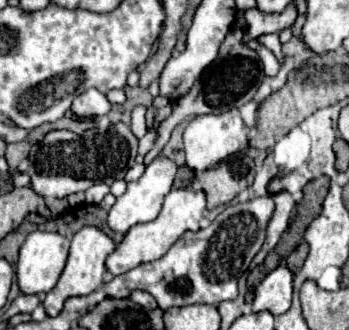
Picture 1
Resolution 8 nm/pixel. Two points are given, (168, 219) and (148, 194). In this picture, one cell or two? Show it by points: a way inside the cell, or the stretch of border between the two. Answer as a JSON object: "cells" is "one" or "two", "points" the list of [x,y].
{"cells":"two","points":[[124,235],[137,224],[146,224],[155,220],[161,213],[164,199],[172,189]]}

